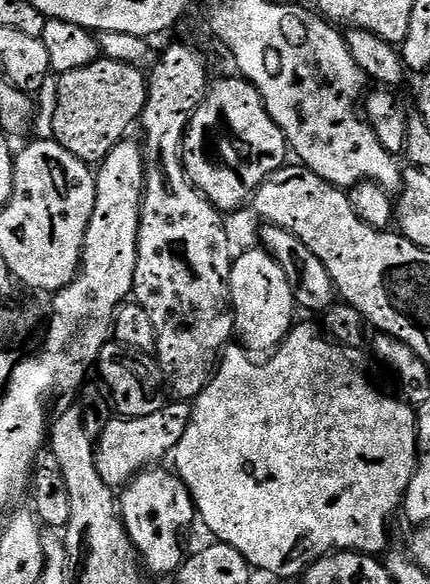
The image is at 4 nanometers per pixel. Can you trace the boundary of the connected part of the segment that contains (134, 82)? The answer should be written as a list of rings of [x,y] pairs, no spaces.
[[[99,59],[84,67],[61,74],[58,80],[53,140],[72,151],[76,159],[94,167],[103,161],[120,142],[127,140],[130,128],[135,128],[146,106],[145,72],[141,73],[126,61]]]

